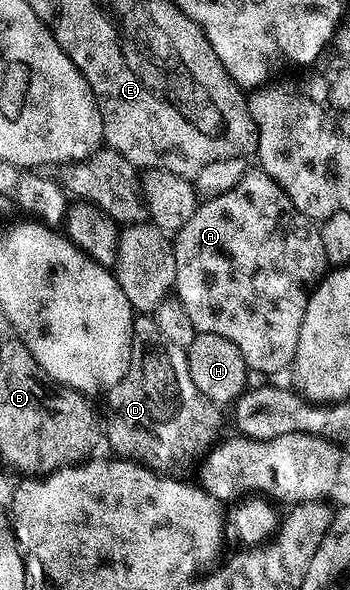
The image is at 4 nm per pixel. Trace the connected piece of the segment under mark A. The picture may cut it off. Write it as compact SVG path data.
M250 168L240 180L240 184L236 184L236 188L231 188L229 192L224 192L224 196L199 201L196 212L192 212L192 220L188 220L184 228L176 231L172 241L176 256L176 280L173 293L180 300L180 304L184 304L184 312L188 312L188 317L192 319L192 324L198 329L198 333L215 334L232 340L232 344L240 348L247 367L251 371L259 370L262 374L278 374L281 370L289 371L294 364L296 344L300 340L300 324L304 324L304 312L308 308L310 292L322 281L328 270L319 223L313 218L304 216L304 212L300 212L296 204L288 200L284 188L280 188L280 184L272 180L272 176L268 176L261 168Z

